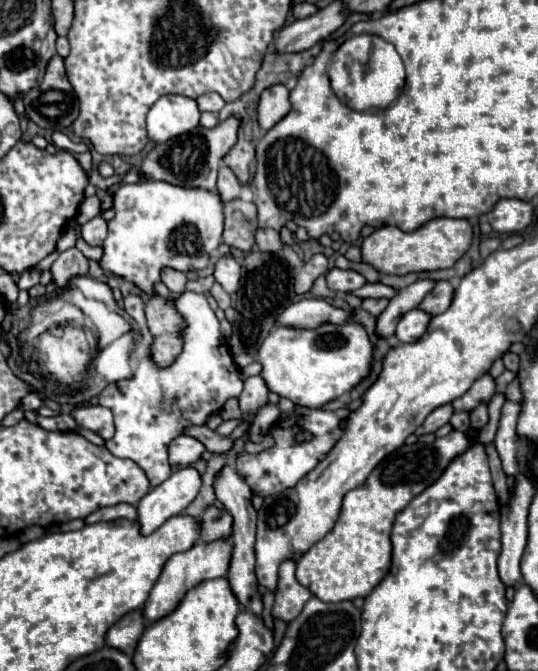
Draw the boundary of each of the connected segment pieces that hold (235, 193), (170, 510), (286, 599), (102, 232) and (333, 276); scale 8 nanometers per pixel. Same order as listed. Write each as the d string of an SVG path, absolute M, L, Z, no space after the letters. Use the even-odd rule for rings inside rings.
M220 166L218 170L218 194L224 202L232 200L232 198L240 198L240 182L234 176L234 172L228 166Z
M178 468L174 470L174 474L158 484L156 488L152 488L140 502L138 502L138 524L140 524L140 534L142 536L148 536L152 534L156 528L160 528L170 516L178 516L182 514L188 504L196 498L198 490L200 490L200 474L194 470L194 468Z
M288 560L280 566L276 602L272 608L272 618L284 620L286 624L292 622L300 614L300 610L304 608L308 598L312 598L312 592L296 580L294 568L296 568L296 564L292 560Z
M96 216L90 222L86 222L82 226L82 238L90 244L90 246L100 246L106 238L106 220Z
M332 268L326 274L326 282L328 282L328 288L330 290L348 294L348 292L354 292L354 290L362 288L366 284L366 278L360 276L354 270L338 270L338 268Z

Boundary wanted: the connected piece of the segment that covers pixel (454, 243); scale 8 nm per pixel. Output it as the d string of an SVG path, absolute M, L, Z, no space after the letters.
M432 218L414 232L403 232L394 226L378 228L362 242L360 250L362 250L362 262L374 266L380 274L404 276L410 272L442 270L454 266L456 260L462 258L464 252L470 248L470 242L472 242L472 226L468 224L468 220Z

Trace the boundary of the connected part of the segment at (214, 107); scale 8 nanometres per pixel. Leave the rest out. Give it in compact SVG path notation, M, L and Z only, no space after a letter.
M210 92L210 94L202 94L200 98L196 98L196 102L198 102L198 108L200 108L200 112L220 112L222 108L224 108L224 100L218 96L218 94L214 94L214 92Z

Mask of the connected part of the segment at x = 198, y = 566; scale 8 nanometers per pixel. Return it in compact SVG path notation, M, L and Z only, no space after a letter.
M220 538L220 540L214 540L210 544L206 542L196 542L190 550L186 552L180 552L180 554L174 554L158 582L154 584L146 604L144 604L144 618L154 622L156 618L162 618L164 614L168 614L168 610L174 610L176 608L176 602L180 602L180 598L196 584L204 582L204 580L212 580L212 578L224 578L228 574L228 564L230 564L230 556L232 556L232 542L228 538Z

